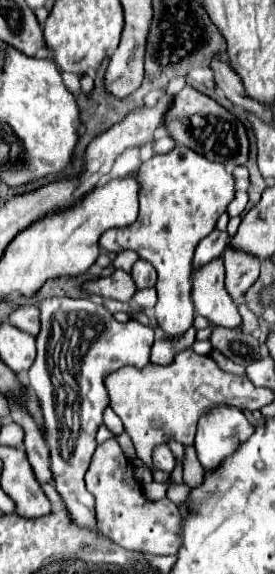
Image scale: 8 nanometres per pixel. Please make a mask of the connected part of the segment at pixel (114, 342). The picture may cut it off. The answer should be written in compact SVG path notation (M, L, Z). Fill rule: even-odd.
M54 297L40 305L42 329L36 337L38 355L30 367L30 387L40 399L50 445L50 469L54 485L80 527L96 529L94 497L84 487L84 473L96 449L96 431L102 425L102 411L108 405L104 377L124 365L144 367L150 363L154 329L134 321L120 323L102 305L90 299Z

